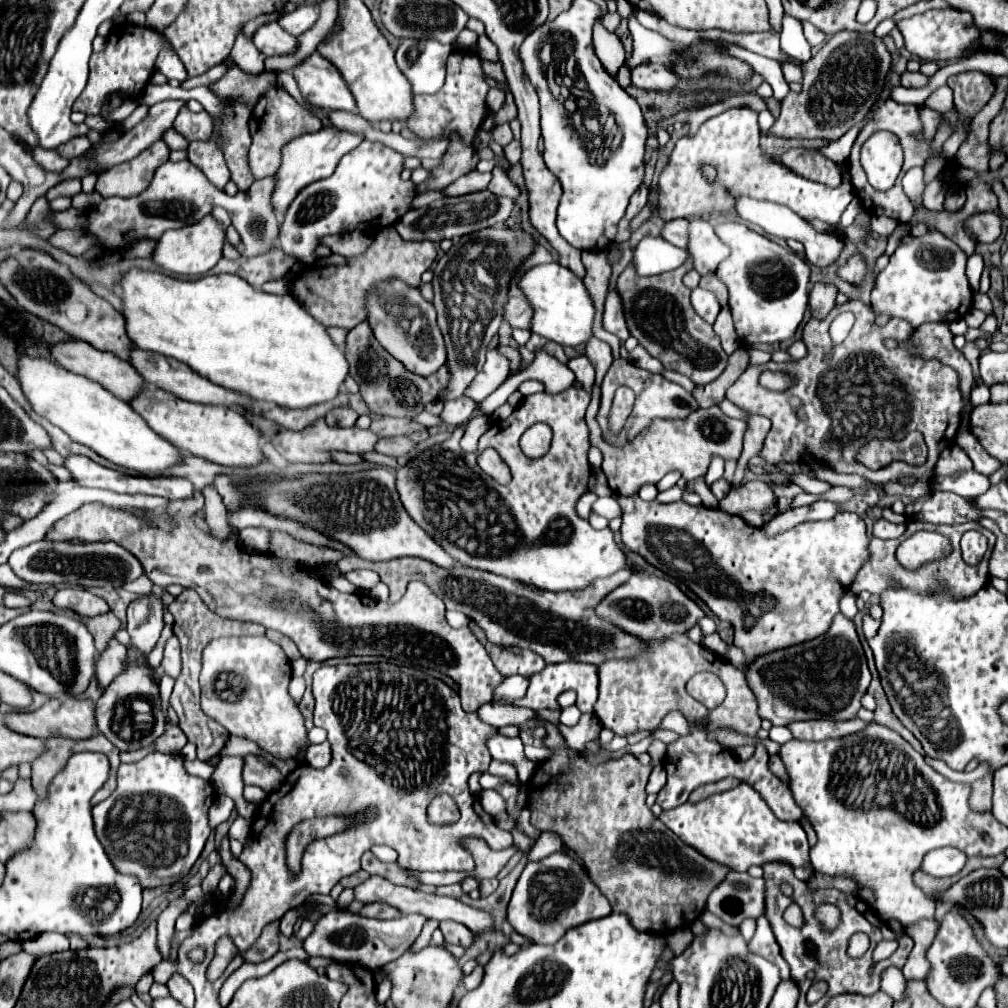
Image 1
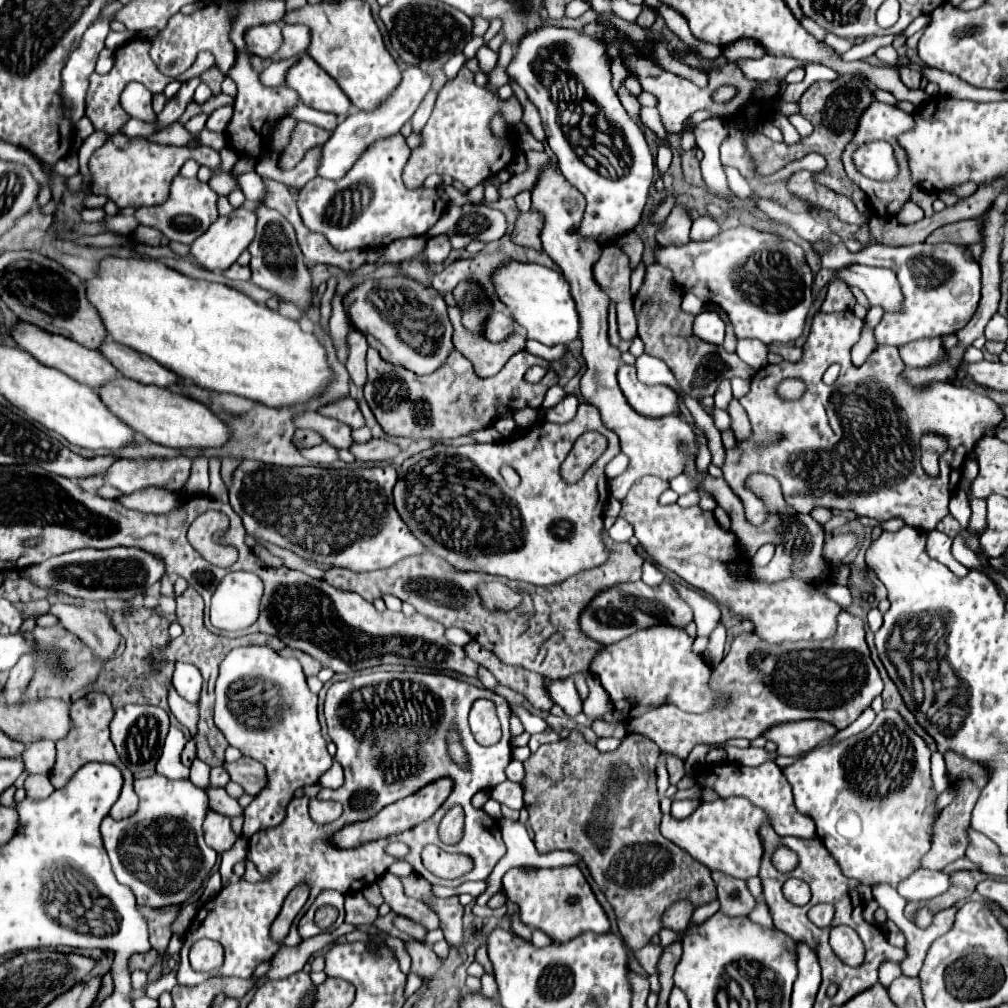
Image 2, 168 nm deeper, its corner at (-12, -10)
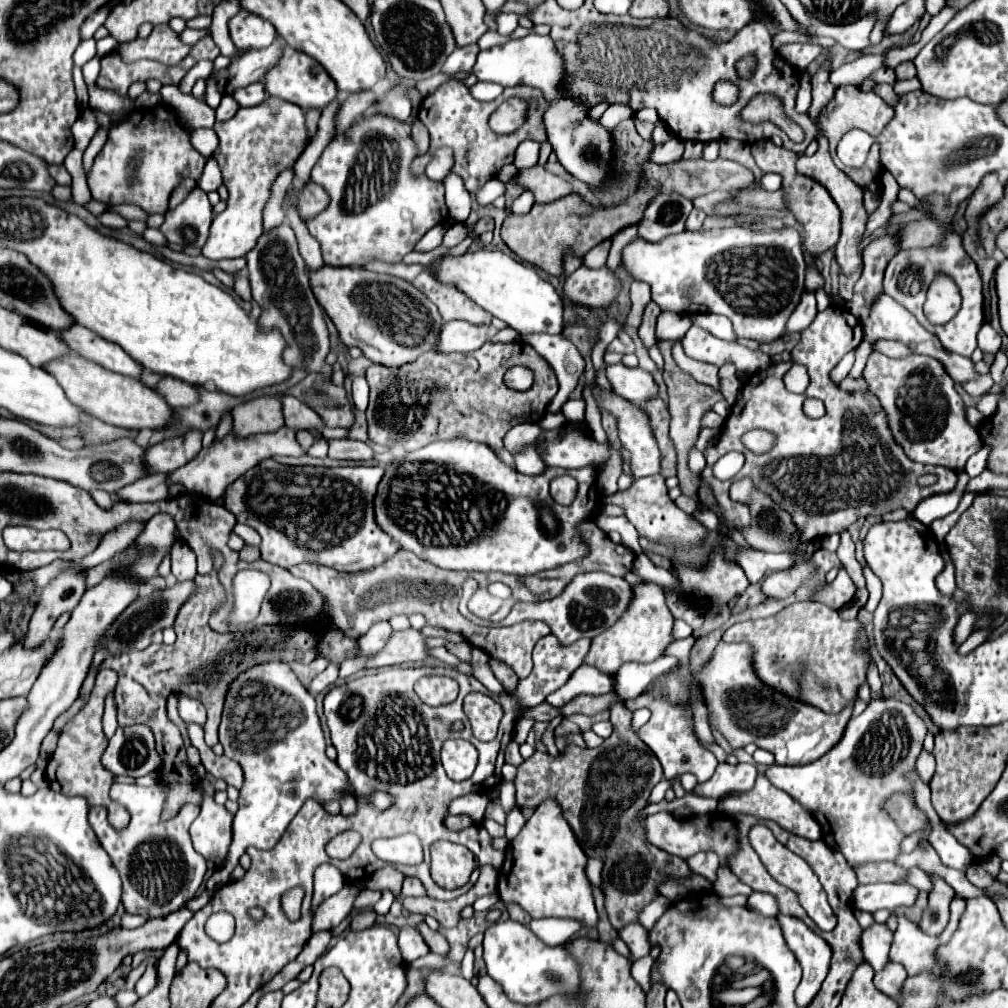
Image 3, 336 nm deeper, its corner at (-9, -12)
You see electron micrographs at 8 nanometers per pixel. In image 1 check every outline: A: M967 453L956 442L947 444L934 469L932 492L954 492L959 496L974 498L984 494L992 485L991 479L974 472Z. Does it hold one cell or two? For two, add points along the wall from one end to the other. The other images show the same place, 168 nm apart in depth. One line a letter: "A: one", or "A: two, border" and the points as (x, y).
A: two, border (971, 469), (969, 468), (954, 475), (936, 476)

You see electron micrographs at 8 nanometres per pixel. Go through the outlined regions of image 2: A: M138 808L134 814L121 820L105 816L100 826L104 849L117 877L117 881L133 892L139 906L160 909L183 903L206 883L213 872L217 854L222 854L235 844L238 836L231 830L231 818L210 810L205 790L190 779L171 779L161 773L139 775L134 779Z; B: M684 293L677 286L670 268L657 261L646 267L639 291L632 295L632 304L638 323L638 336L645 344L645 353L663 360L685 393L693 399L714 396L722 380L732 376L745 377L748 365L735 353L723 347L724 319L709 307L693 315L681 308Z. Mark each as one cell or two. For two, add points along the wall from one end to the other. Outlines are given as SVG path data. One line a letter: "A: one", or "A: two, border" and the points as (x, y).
A: two, border (209, 808), (204, 817), (202, 831), (204, 841), (218, 853)
B: two, border (694, 315), (692, 331), (706, 341), (721, 345)

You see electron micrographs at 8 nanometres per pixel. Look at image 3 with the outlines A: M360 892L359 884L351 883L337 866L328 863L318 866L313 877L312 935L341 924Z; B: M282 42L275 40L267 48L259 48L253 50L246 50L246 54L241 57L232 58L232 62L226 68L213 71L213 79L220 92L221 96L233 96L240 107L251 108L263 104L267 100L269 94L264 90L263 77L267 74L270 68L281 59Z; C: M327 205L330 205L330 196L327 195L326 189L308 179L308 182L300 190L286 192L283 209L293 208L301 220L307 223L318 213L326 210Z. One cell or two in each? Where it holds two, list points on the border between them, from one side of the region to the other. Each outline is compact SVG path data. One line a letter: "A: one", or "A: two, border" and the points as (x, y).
A: two, border (349, 881), (327, 897), (313, 912)
B: two, border (262, 81), (253, 81), (230, 94)
C: one

